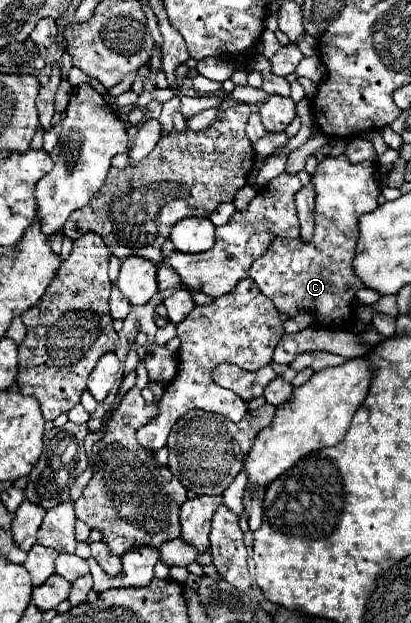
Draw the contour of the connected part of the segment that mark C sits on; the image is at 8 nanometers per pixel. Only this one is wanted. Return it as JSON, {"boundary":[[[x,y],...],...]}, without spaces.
{"boundary":[[[342,155],[338,157],[326,157],[318,163],[312,183],[316,189],[316,207],[314,207],[314,235],[312,241],[302,241],[302,239],[284,239],[284,237],[274,237],[268,249],[252,263],[250,267],[250,277],[258,285],[258,289],[276,305],[278,311],[286,313],[288,317],[296,317],[298,313],[310,313],[312,321],[316,327],[350,327],[354,323],[354,301],[356,301],[356,291],[364,287],[360,277],[352,269],[354,253],[356,253],[356,243],[360,235],[358,219],[364,213],[370,213],[372,209],[378,207],[376,199],[380,195],[380,183],[376,181],[376,163],[372,161],[362,161],[362,163],[350,163]]]}

